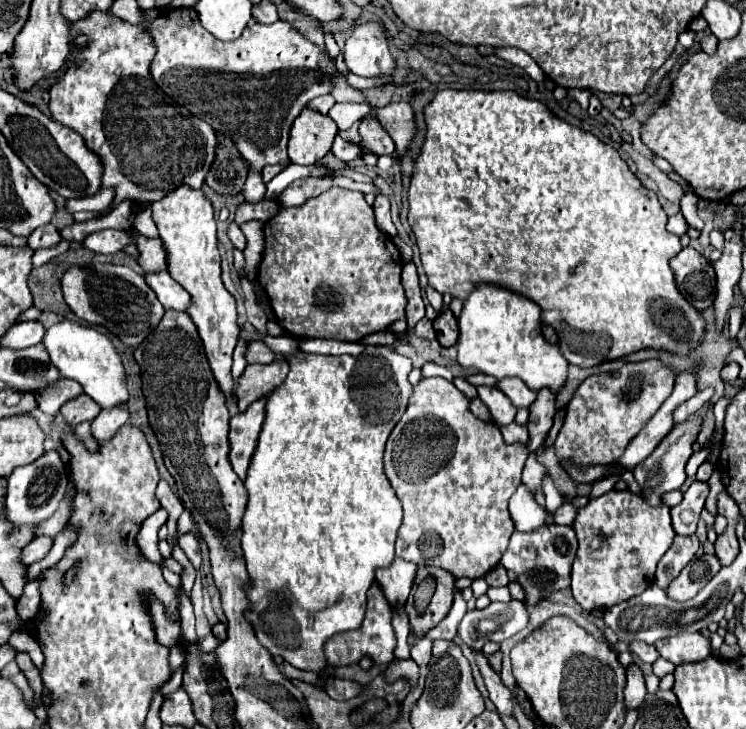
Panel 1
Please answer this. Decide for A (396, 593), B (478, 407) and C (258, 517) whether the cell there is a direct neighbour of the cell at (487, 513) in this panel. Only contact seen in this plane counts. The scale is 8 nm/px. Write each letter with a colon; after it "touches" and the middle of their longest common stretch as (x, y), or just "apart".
A: touches (407, 560)
B: touches (475, 414)
C: touches (387, 476)

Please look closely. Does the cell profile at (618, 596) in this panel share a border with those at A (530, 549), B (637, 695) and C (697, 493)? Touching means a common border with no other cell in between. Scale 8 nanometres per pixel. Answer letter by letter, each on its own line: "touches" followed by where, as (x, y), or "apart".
A: touches (575, 554)
B: apart
C: touches (671, 523)

